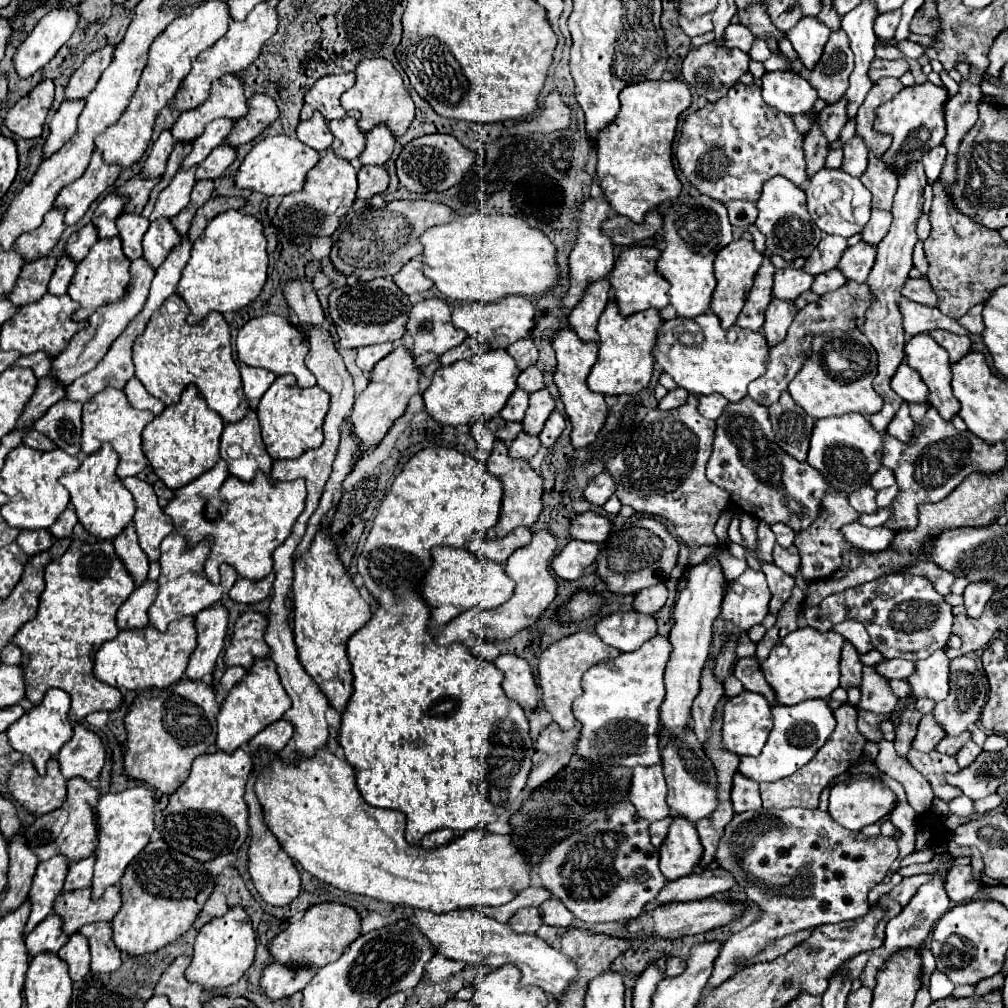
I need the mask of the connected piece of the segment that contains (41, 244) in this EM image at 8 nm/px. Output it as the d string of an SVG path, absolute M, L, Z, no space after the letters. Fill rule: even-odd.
M51 208L45 214L45 220L39 228L21 234L15 240L13 248L17 252L23 252L25 262L33 262L39 256L47 256L53 250L53 246L59 242L61 234L65 230L65 222L63 222L61 212L63 212L63 208Z

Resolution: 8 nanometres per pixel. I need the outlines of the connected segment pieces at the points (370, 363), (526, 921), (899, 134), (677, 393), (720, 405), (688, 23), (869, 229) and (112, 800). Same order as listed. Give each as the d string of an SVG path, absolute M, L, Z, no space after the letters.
M389 342L359 348L359 350L357 350L357 358L355 358L355 362L357 362L357 366L359 366L361 370L371 372L373 366L375 366L381 358L385 358L391 350L393 350L393 344L389 344Z
M521 908L509 920L509 926L521 934L535 934L541 924L543 922L541 922L541 914L537 908Z
M931 82L925 84L913 84L909 88L903 88L893 100L885 102L875 112L875 126L879 132L891 134L893 144L889 152L885 154L885 160L893 164L895 172L901 174L901 170L915 160L921 160L921 156L943 142L945 138L945 116L943 116L943 104L947 102L947 88L935 86Z
M675 388L675 390L667 392L667 396L659 402L659 408L661 408L661 410L677 408L677 406L681 406L687 398L689 398L689 392L685 392L685 390L681 390L681 388Z
M717 394L699 396L699 412L701 412L701 416L711 418L711 420L717 420L717 416L721 416L725 404L727 404L727 400Z
M703 14L703 16L695 18L695 20L679 20L679 26L681 26L681 30L683 30L687 36L691 36L691 38L713 30L711 14Z
M873 210L871 212L871 220L865 226L865 230L861 232L861 240L867 244L879 244L881 238L889 232L891 226L891 212L881 212L881 210Z
M135 786L119 794L105 794L95 806L97 820L97 848L95 848L95 874L91 880L91 898L97 900L107 886L117 884L121 872L125 872L129 860L133 860L147 844L155 830L153 826L153 792L145 786Z

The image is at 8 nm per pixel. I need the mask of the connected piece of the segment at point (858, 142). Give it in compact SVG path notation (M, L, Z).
M855 136L853 140L849 140L843 146L843 164L841 164L841 168L847 174L855 176L855 178L859 178L865 172L865 168L867 168L867 148L865 148L865 144L859 136Z

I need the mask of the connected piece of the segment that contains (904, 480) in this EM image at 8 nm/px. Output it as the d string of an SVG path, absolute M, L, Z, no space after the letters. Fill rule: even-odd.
M931 406L925 418L921 420L921 424L915 426L911 442L903 444L901 452L899 452L899 440L889 434L883 434L881 464L893 470L895 482L899 486L899 492L891 504L893 514L883 526L897 530L903 528L911 530L917 526L919 504L939 502L941 498L949 496L971 472L981 472L981 474L1001 472L1007 466L1007 458L1003 444L989 446L981 438L973 436L969 430L967 432L955 430L955 426L947 420L941 420L939 412Z

